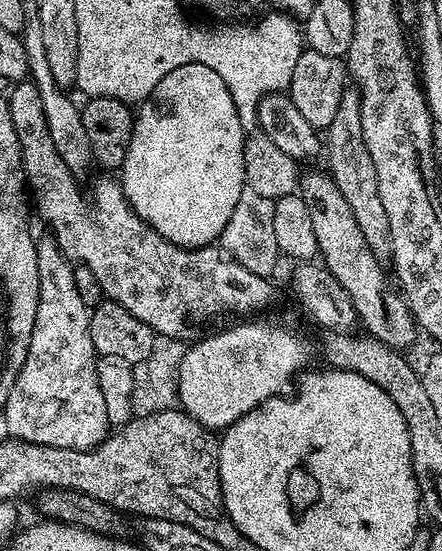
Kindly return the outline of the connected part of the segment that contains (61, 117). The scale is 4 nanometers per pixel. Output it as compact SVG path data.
M35 17L29 18L27 26L23 29L22 38L29 63L30 79L36 84L40 94L42 113L46 117L50 141L54 141L54 149L58 151L58 157L62 157L68 172L78 181L84 181L92 169L94 170L94 162L89 136L85 126L82 125L81 108L68 96L71 94L65 88L58 86L54 81L54 76L50 74L50 64L46 61L46 45L42 45L42 29Z

